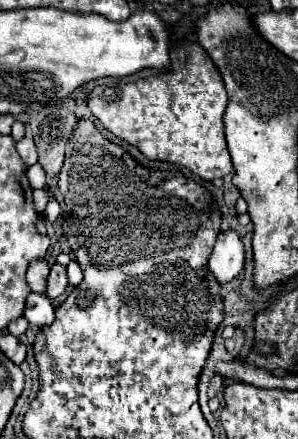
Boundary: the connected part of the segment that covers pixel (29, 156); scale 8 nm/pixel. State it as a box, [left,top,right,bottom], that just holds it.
[17,136,37,164]

